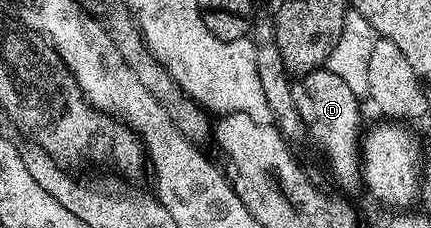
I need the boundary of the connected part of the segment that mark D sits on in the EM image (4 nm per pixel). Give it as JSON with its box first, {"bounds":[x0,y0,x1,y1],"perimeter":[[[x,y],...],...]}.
{"bounds":[292,67,362,189],"perimeter":[[[328,67],[313,69],[310,73],[300,74],[292,82],[295,107],[306,125],[308,140],[314,141],[325,152],[325,161],[337,181],[353,189],[362,184],[361,176],[361,105],[357,102],[354,86],[349,85]]]}

